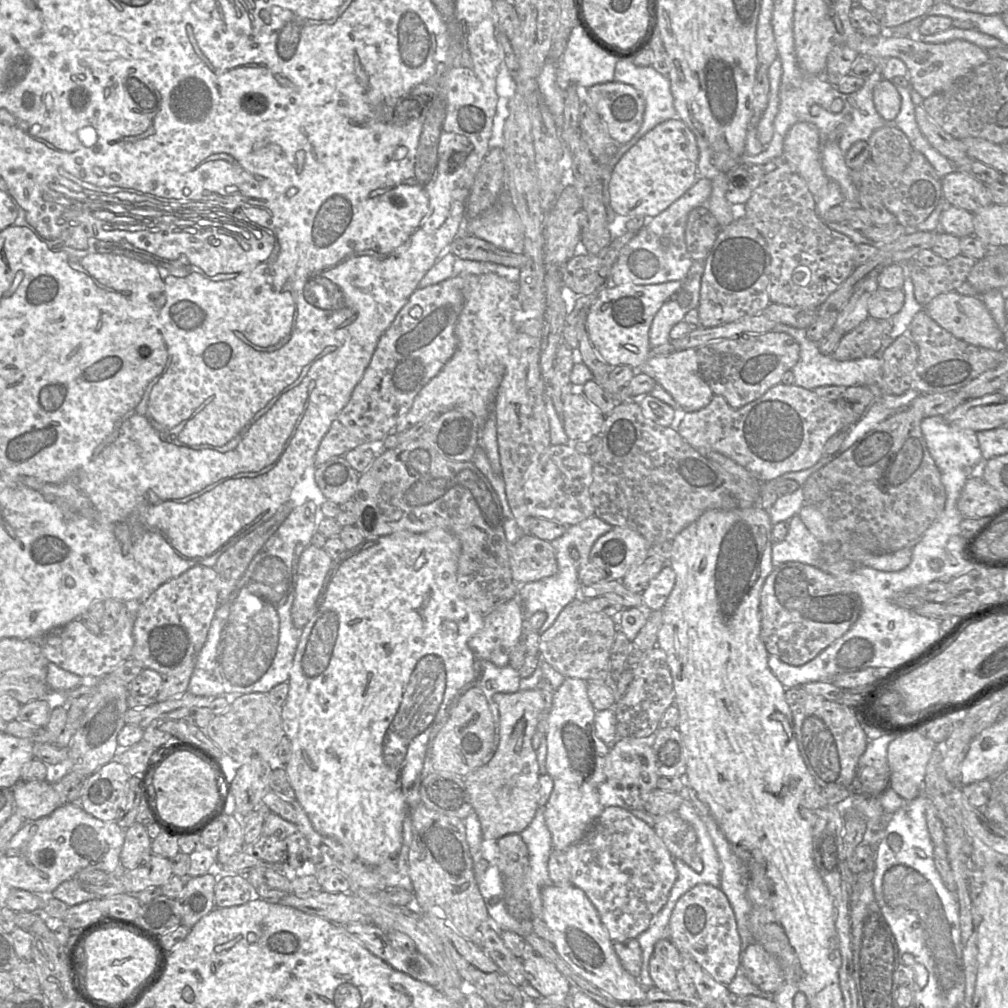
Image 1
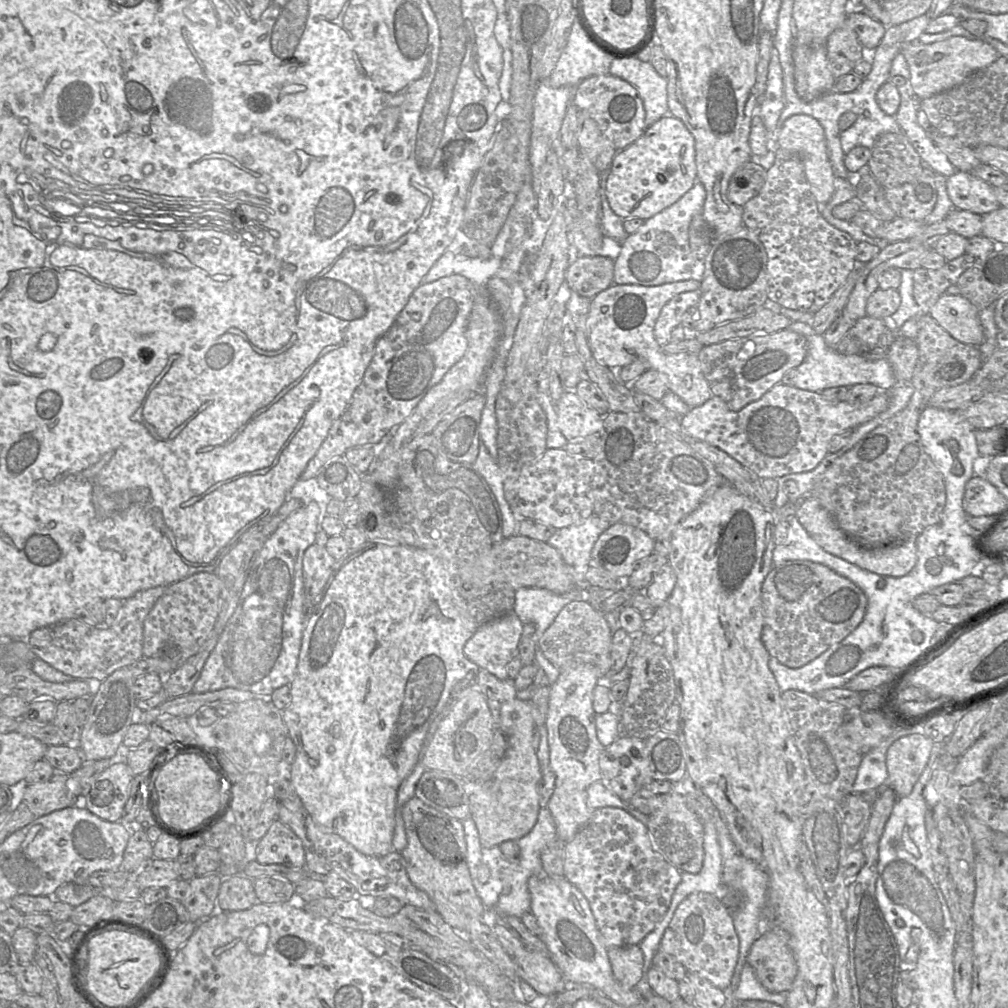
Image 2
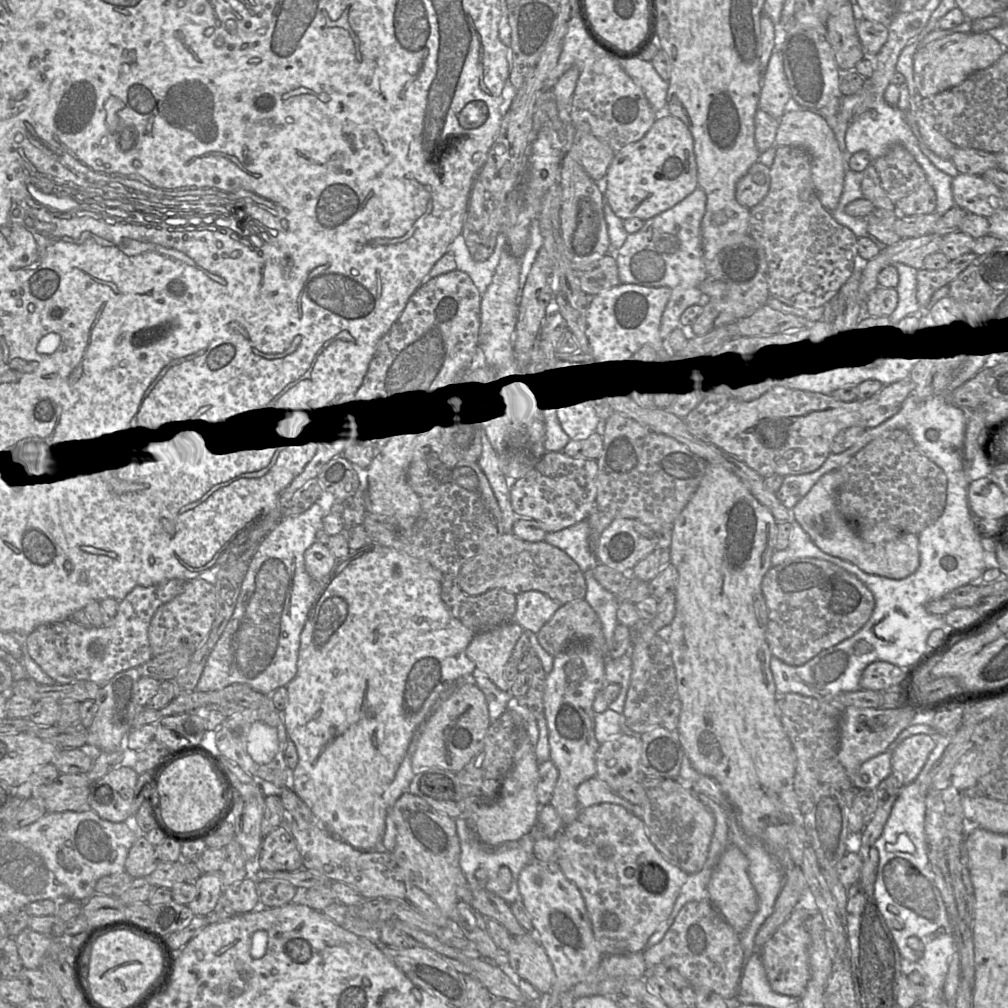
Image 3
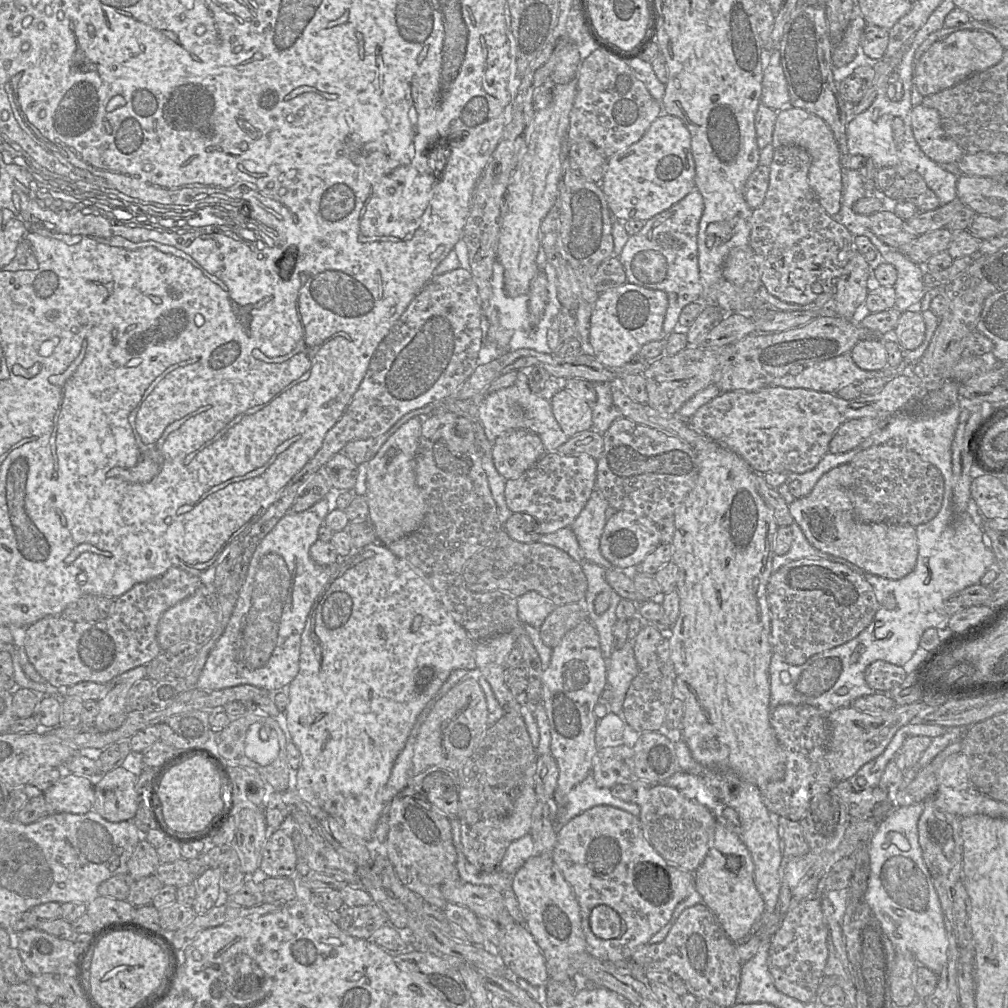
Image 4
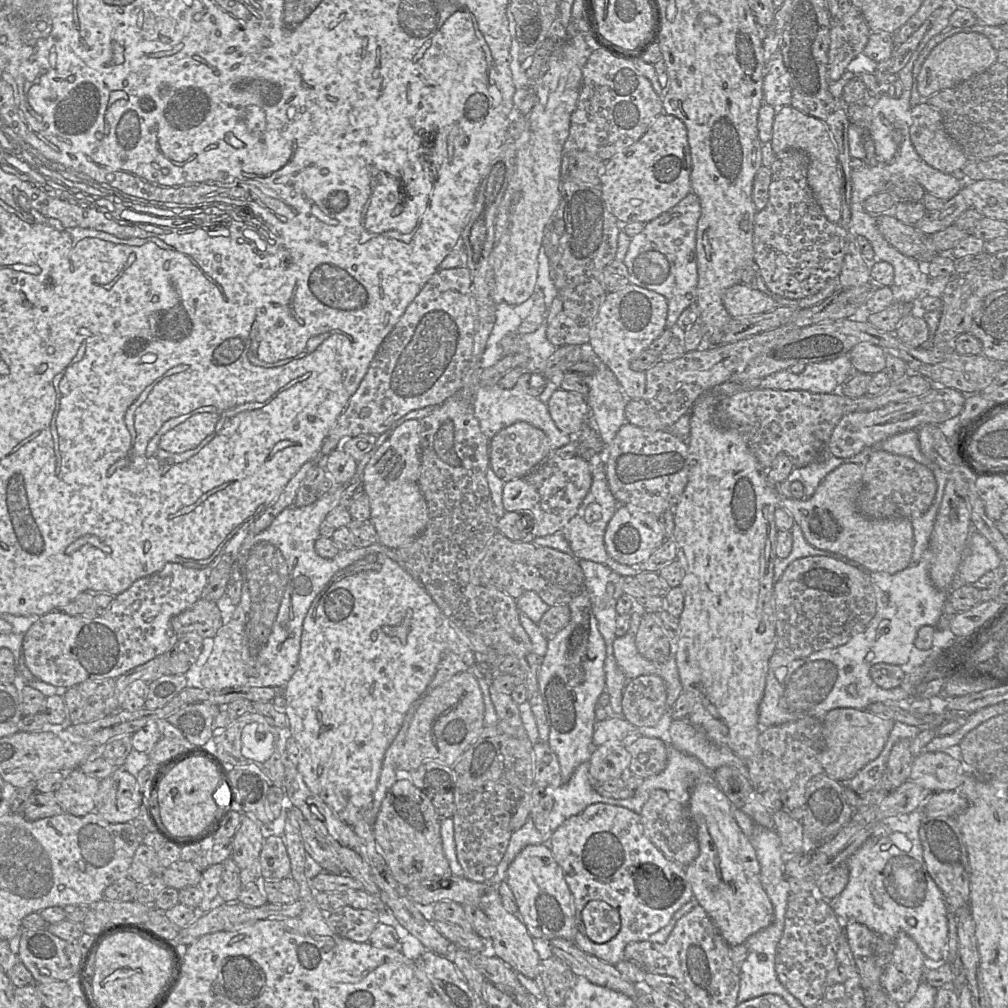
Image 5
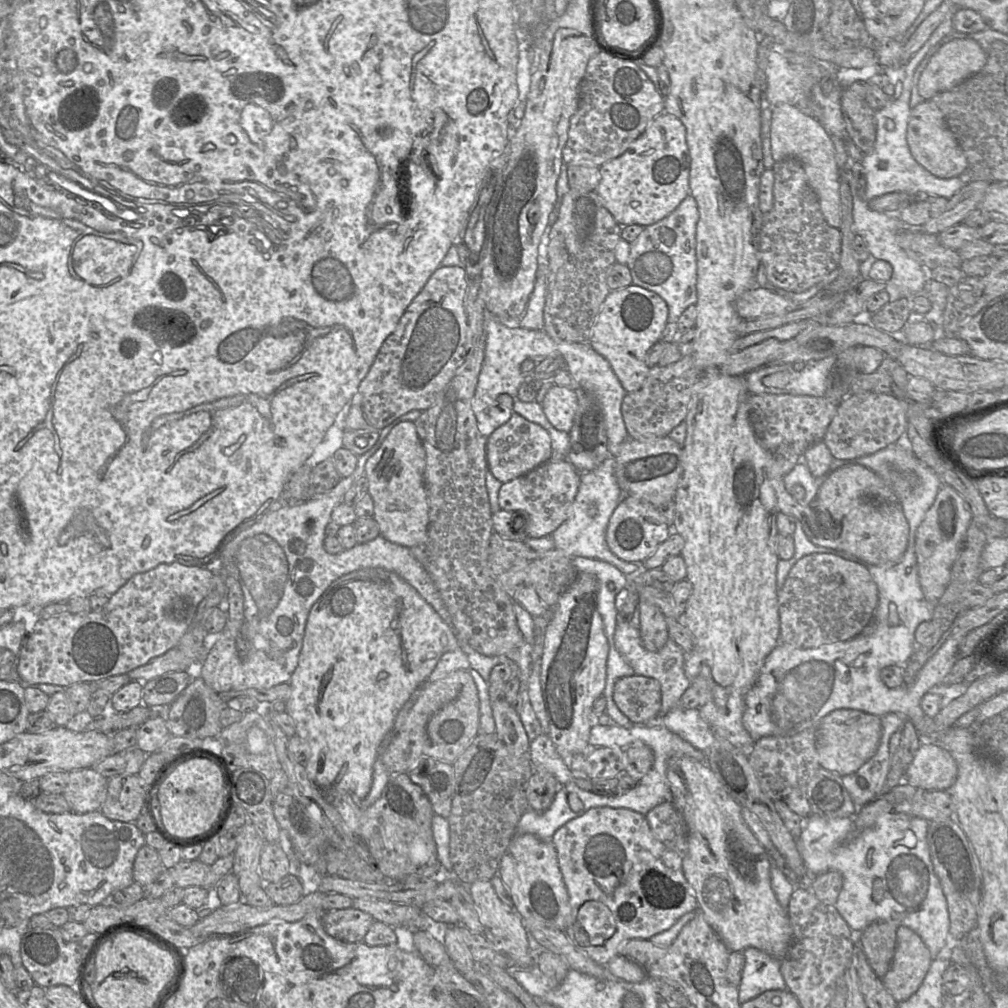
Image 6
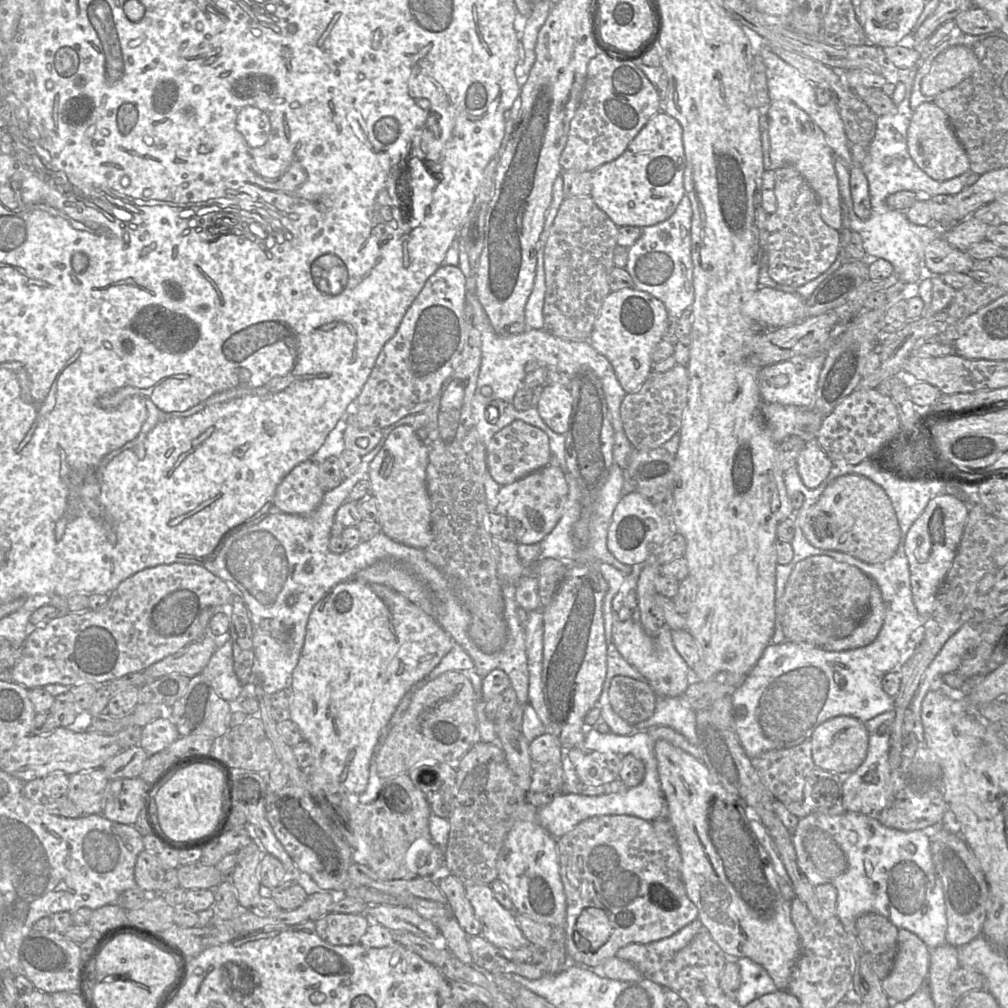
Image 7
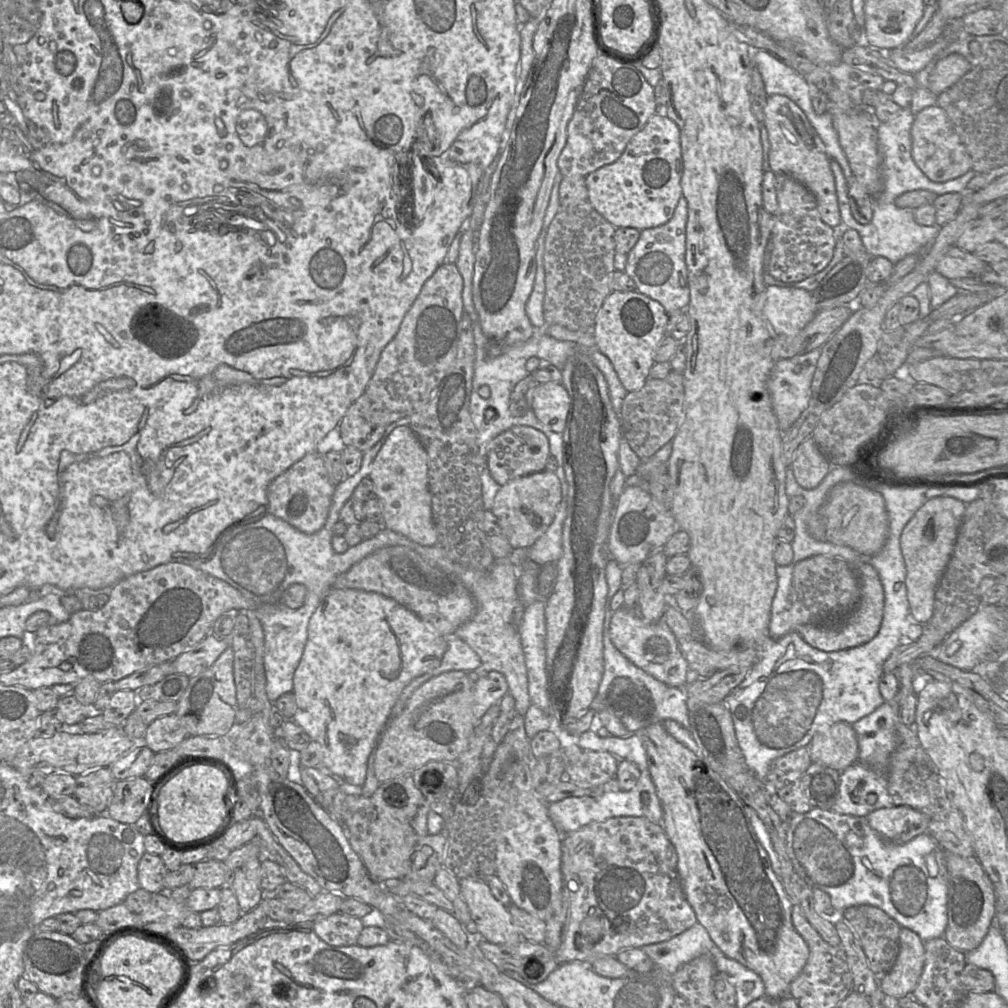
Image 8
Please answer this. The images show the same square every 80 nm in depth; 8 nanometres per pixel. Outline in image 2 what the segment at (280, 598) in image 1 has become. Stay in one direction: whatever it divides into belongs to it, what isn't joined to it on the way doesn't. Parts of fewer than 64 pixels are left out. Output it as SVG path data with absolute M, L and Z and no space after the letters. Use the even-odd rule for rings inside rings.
M315 501L310 502L307 505L303 505L298 510L293 512L286 518L284 522L276 529L276 531L265 541L261 550L257 554L256 558L249 569L247 579L244 583L242 592L240 594L238 604L234 613L228 620L224 630L220 634L218 641L208 656L199 678L195 682L192 691L194 693L204 693L209 691L215 691L223 688L236 688L246 690L255 695L255 697L270 698L271 694L277 688L283 685L290 685L293 681L298 664L298 657L301 648L302 634L306 622L306 594L303 579L303 556L305 550L315 542L316 533L318 531L318 516L320 514L320 508Z

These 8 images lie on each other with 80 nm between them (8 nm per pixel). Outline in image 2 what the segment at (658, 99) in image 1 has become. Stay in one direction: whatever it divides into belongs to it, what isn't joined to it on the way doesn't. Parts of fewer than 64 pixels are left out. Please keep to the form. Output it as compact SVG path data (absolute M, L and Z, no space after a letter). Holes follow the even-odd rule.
M638 58L612 60L610 74L637 89L645 109L646 128L668 114L668 80L660 76L650 62Z

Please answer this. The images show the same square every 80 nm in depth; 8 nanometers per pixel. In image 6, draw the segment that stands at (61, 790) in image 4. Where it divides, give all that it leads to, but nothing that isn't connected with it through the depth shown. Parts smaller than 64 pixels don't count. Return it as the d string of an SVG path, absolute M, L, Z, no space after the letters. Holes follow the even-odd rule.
M84 768L68 773L68 783L62 793L71 811L87 813L100 810L105 799L108 779L95 771Z

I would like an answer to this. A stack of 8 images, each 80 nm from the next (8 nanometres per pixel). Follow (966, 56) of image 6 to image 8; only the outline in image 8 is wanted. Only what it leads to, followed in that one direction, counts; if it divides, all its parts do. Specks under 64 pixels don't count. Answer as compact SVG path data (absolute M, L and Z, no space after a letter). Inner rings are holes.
M954 53L937 62L929 75L928 89L940 95L972 69L968 60Z

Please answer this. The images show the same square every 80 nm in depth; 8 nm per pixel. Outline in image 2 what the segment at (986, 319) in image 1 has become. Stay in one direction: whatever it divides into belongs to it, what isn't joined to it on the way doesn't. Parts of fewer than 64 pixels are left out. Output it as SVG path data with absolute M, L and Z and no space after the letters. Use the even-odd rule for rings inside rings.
M944 293L929 314L959 342L979 347L984 340L979 309L961 294Z

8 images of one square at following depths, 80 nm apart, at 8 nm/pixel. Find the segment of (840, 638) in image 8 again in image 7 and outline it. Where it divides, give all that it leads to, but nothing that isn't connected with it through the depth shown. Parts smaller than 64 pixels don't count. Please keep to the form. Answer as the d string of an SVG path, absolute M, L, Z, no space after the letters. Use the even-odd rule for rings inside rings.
M874 584L870 593L869 610L861 623L846 638L836 639L822 646L827 651L847 651L872 643L878 636L885 619L885 606L879 587Z

